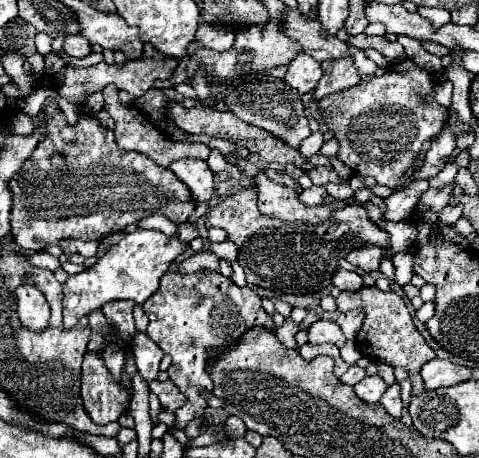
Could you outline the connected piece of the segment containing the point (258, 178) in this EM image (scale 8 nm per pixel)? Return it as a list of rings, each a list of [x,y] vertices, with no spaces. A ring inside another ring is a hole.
[[[263,173],[255,175],[255,187],[259,189],[259,209],[267,217],[277,217],[281,221],[305,221],[309,225],[333,221],[333,211],[345,207],[345,201],[333,201],[317,207],[307,207],[299,201],[299,193],[293,189],[269,181]]]

